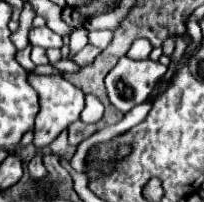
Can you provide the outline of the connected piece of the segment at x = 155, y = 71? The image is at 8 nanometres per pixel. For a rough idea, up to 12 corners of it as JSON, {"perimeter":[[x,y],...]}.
{"perimeter":[[123,57],[105,77],[127,113],[151,95],[167,67]]}

